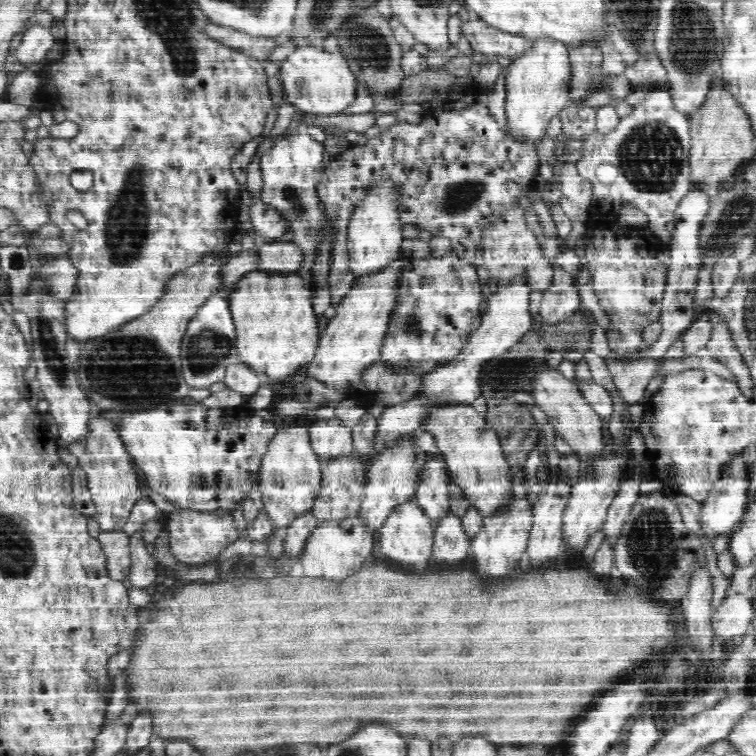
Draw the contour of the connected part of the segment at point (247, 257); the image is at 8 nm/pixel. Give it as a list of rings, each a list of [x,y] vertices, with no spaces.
[[[240,251],[230,254],[220,268],[220,292],[228,296],[237,287],[236,284],[248,274],[256,270],[256,252]]]

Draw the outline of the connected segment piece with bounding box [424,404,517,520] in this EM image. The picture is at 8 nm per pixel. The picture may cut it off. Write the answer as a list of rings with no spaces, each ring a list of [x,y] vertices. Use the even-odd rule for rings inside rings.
[[[446,405],[432,411],[424,425],[433,431],[433,435],[437,438],[438,446],[444,451],[450,482],[462,487],[462,491],[464,491],[471,506],[480,515],[489,520],[492,517],[501,517],[502,513],[509,513],[509,510],[513,509],[517,502],[516,486],[513,486],[514,467],[503,453],[498,435],[487,425],[483,414],[476,411],[471,405]]]

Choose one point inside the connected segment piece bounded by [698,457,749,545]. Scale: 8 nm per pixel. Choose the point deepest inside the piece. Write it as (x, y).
(723, 508)

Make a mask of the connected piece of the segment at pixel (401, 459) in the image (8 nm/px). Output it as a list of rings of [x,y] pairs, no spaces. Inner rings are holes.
[[[406,437],[397,447],[392,447],[378,455],[378,458],[369,466],[364,483],[358,520],[366,527],[366,532],[376,536],[376,533],[385,525],[387,518],[394,509],[416,496],[414,486],[414,453],[410,452],[410,441]]]

